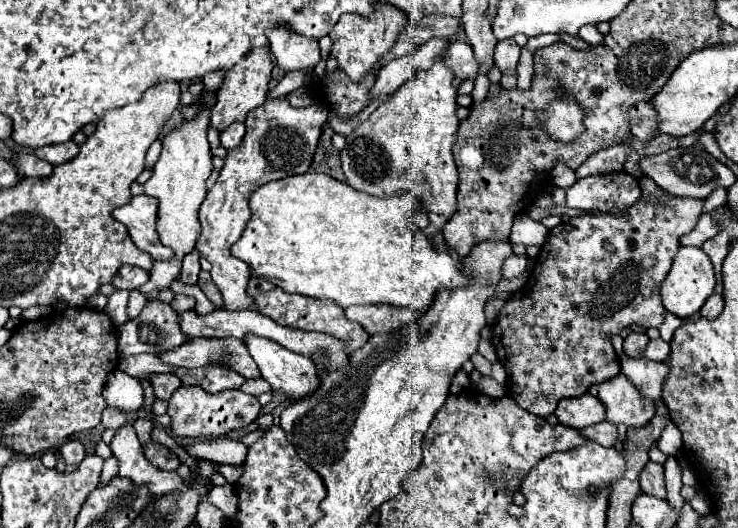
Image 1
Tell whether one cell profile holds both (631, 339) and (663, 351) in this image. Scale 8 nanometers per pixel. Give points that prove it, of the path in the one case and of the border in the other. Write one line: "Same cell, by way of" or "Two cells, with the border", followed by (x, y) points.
Two cells, with the border (640, 358), (640, 354), (645, 350), (645, 347), (647, 346), (647, 343), (649, 343), (650, 340)

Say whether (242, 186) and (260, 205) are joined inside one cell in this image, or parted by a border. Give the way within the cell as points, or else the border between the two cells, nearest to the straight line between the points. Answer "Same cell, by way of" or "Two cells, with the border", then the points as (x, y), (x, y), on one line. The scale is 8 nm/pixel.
Two cells, with the border (231, 251), (231, 245), (241, 238), (243, 229), (245, 229), (245, 225), (251, 218), (249, 207), (251, 193), (269, 181), (304, 173)

